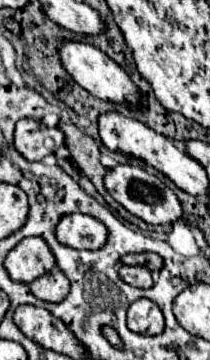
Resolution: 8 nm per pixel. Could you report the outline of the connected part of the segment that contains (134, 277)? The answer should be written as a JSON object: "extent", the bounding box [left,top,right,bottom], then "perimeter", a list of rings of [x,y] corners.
{"extent":[118,265,154,289],"perimeter":[[[120,265],[118,269],[118,275],[128,283],[128,285],[134,285],[134,287],[142,287],[142,289],[150,289],[154,285],[152,281],[152,273],[150,269],[146,267],[130,267],[130,265]]]}

